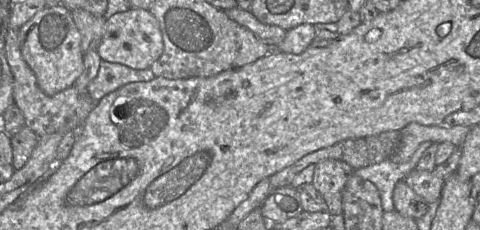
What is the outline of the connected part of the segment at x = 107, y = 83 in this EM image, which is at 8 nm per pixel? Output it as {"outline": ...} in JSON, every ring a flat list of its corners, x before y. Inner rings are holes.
{"outline":[[102,60,97,76,90,82,87,91,93,101,98,102,107,94,128,83,150,81,154,77,150,68,137,70]]}

